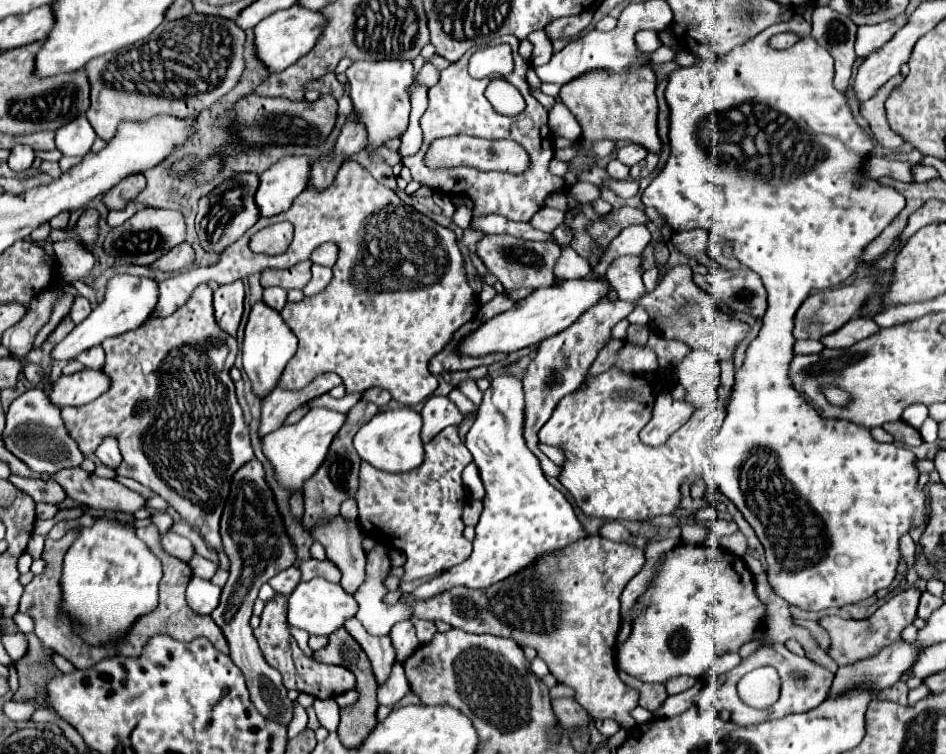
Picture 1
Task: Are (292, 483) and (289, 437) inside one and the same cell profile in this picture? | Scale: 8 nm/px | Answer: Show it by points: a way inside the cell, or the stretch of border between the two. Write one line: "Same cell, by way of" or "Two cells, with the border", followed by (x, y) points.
Same cell, by way of (292, 460)

